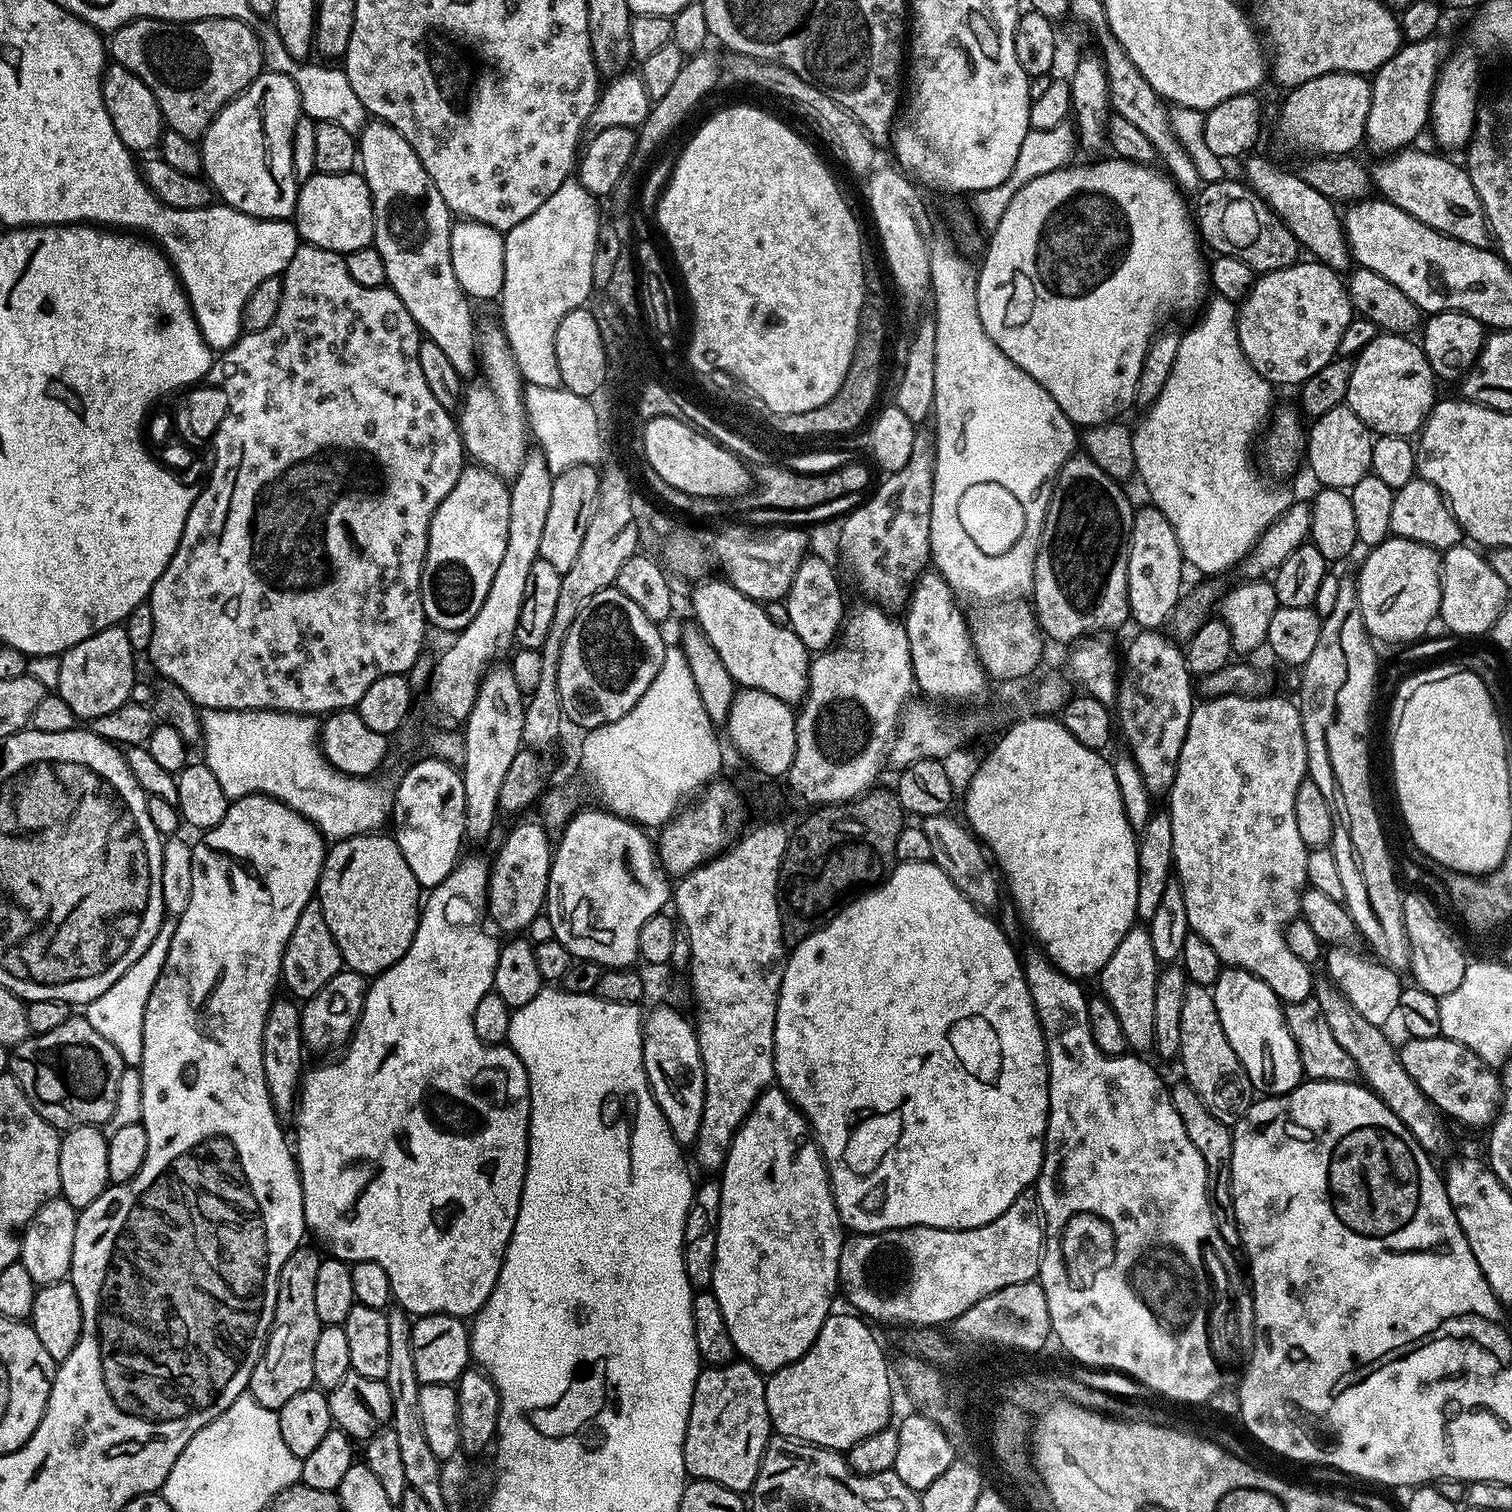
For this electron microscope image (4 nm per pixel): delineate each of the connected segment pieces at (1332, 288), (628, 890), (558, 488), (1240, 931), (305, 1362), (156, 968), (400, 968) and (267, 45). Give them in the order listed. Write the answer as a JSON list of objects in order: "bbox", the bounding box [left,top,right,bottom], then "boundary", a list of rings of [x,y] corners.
[{"bbox":[1236,262,1354,386],"boundary":[[[1297,262],[1291,264],[1288,268],[1282,270],[1274,270],[1273,272],[1263,273],[1252,285],[1247,296],[1238,304],[1238,315],[1236,317],[1236,330],[1238,332],[1238,342],[1242,346],[1242,350],[1246,354],[1246,358],[1254,366],[1254,370],[1258,370],[1258,374],[1262,374],[1262,378],[1266,378],[1273,386],[1280,384],[1293,384],[1299,386],[1303,384],[1306,378],[1310,378],[1314,374],[1318,374],[1322,370],[1322,366],[1326,366],[1339,353],[1340,343],[1342,342],[1342,334],[1346,334],[1346,326],[1350,326],[1350,322],[1354,319],[1354,309],[1350,298],[1348,297],[1348,289],[1345,281],[1342,279],[1341,273],[1335,268],[1328,268],[1325,264],[1319,262],[1308,262],[1312,264],[1304,264],[1305,262]]]},{"bbox":[546,810,670,969],"boundary":[[[599,810],[600,812],[580,812],[571,817],[568,823],[564,825],[559,833],[558,843],[555,845],[552,853],[552,869],[548,875],[548,898],[546,901],[546,914],[554,926],[554,938],[570,950],[570,954],[577,960],[589,960],[599,964],[601,969],[609,968],[630,968],[637,963],[640,951],[638,950],[638,934],[642,930],[642,922],[649,918],[661,915],[665,911],[664,903],[670,900],[670,883],[669,877],[665,875],[658,863],[658,852],[654,847],[652,840],[647,831],[641,825],[634,824],[630,820],[624,819],[623,816],[615,816],[613,812]]]},{"bbox":[539,465,600,574],"boundary":[[[593,465],[571,466],[564,473],[558,473],[552,477],[550,511],[546,514],[546,527],[542,530],[539,559],[550,562],[550,566],[554,566],[554,570],[558,570],[561,574],[570,570],[570,566],[574,566],[574,558],[578,558],[578,550],[582,550],[582,538],[586,538],[586,526],[590,522],[592,511],[596,509],[599,493],[600,472]]]},{"bbox":[1166,694,1314,1004],"boundary":[[[1277,694],[1266,696],[1214,696],[1204,698],[1193,707],[1190,714],[1190,726],[1186,730],[1186,738],[1182,742],[1182,754],[1178,758],[1176,777],[1167,793],[1166,811],[1172,817],[1174,830],[1174,876],[1182,885],[1186,898],[1186,918],[1191,931],[1197,932],[1206,942],[1210,942],[1214,954],[1218,954],[1221,965],[1230,968],[1241,968],[1254,978],[1262,978],[1270,990],[1284,1004],[1293,1004],[1309,999],[1314,992],[1313,969],[1294,950],[1290,950],[1286,935],[1287,924],[1300,916],[1300,894],[1308,884],[1306,874],[1306,858],[1309,849],[1302,842],[1302,834],[1298,834],[1298,822],[1294,818],[1294,798],[1298,794],[1298,786],[1308,775],[1308,759],[1306,758],[1306,738],[1302,730],[1300,709],[1295,703],[1283,700]]]},{"bbox":[247,1246,322,1409],"boundary":[[[301,1246],[292,1251],[292,1256],[282,1266],[280,1285],[276,1299],[276,1317],[272,1320],[272,1330],[268,1333],[268,1342],[264,1345],[264,1353],[254,1366],[247,1391],[262,1406],[280,1409],[294,1398],[294,1394],[302,1394],[302,1390],[313,1387],[314,1384],[314,1342],[318,1342],[318,1334],[322,1327],[318,1318],[318,1309],[314,1307],[314,1278],[318,1278],[318,1266],[322,1259],[312,1248]]]},{"bbox":[84,913,179,1067],"boundary":[[[167,913],[163,924],[155,935],[154,942],[147,948],[142,958],[134,962],[126,973],[118,978],[109,990],[103,992],[98,998],[89,1003],[84,1010],[84,1018],[88,1020],[98,1034],[102,1034],[115,1046],[123,1056],[127,1067],[139,1067],[142,1056],[142,1026],[145,1020],[146,1003],[149,1002],[154,984],[165,968],[166,958],[169,956],[170,943],[177,934],[179,917]]]},{"bbox":[294,855,530,1318],"boundary":[[[465,855],[463,859],[457,863],[451,874],[445,878],[436,888],[431,889],[427,893],[426,903],[423,905],[420,921],[416,927],[414,938],[410,942],[410,950],[406,950],[406,954],[398,962],[394,962],[394,966],[390,966],[385,972],[381,972],[368,985],[368,992],[364,995],[364,1008],[360,1011],[360,1020],[356,1024],[356,1031],[352,1033],[346,1047],[343,1049],[344,1057],[336,1060],[333,1064],[320,1064],[317,1068],[309,1067],[303,1073],[302,1083],[298,1089],[298,1107],[295,1109],[296,1116],[296,1140],[294,1136],[294,1155],[296,1157],[296,1167],[300,1170],[300,1185],[302,1186],[302,1194],[304,1195],[304,1222],[309,1233],[312,1232],[329,1248],[331,1255],[337,1260],[345,1262],[378,1262],[378,1266],[382,1266],[382,1270],[386,1270],[386,1274],[390,1278],[390,1286],[395,1303],[403,1308],[405,1312],[413,1317],[432,1316],[435,1312],[444,1312],[447,1316],[458,1316],[461,1318],[471,1317],[480,1311],[480,1307],[490,1298],[490,1294],[496,1285],[496,1279],[500,1273],[500,1267],[504,1261],[504,1252],[508,1249],[508,1243],[512,1237],[514,1230],[514,1222],[518,1218],[518,1210],[520,1209],[520,1199],[522,1198],[522,1186],[524,1185],[524,1175],[526,1174],[526,1166],[528,1165],[528,1119],[530,1118],[530,1086],[526,1078],[526,1070],[522,1066],[522,1062],[512,1049],[504,1044],[484,1044],[478,1034],[474,1034],[474,1006],[478,1006],[482,994],[493,991],[492,983],[494,982],[494,970],[498,962],[498,954],[500,953],[501,941],[495,940],[488,932],[483,932],[480,928],[467,928],[464,924],[455,924],[452,920],[444,917],[444,904],[452,904],[455,900],[461,900],[464,904],[480,904],[483,905],[488,898],[488,874],[490,864],[487,859],[483,860],[480,856]]]},{"bbox":[259,25,368,136],"boundary":[[[265,25],[259,33],[261,41],[261,52],[264,56],[265,67],[271,72],[286,73],[298,88],[300,109],[303,115],[313,119],[317,123],[324,121],[334,122],[342,126],[344,130],[350,131],[358,136],[361,130],[368,123],[368,115],[362,102],[358,99],[358,94],[354,93],[354,88],[350,85],[350,80],[339,67],[328,68],[313,62],[301,64],[286,53],[282,46],[282,40],[278,37],[276,28],[272,25]]]}]

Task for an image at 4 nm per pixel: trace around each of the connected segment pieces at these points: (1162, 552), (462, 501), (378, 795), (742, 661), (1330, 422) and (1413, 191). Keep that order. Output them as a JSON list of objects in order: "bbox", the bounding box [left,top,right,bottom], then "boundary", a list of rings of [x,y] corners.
[{"bbox":[1128,506,1184,630],"boundary":[[[1151,506],[1137,507],[1132,518],[1132,534],[1128,541],[1128,614],[1131,623],[1137,624],[1137,629],[1160,630],[1171,621],[1172,611],[1182,599],[1180,583],[1184,580],[1184,571],[1184,555],[1178,546],[1178,538],[1174,538],[1174,526],[1166,522],[1166,514]]]},{"bbox":[420,466,510,634],"boundary":[[[479,466],[465,467],[454,482],[454,490],[442,498],[438,510],[432,516],[428,527],[428,549],[424,555],[424,574],[420,578],[420,597],[424,619],[436,628],[445,628],[455,634],[478,614],[478,606],[486,602],[486,590],[494,582],[498,562],[506,554],[506,534],[510,530],[510,488],[501,477]]]},{"bbox":[200,708,392,841],"boundary":[[[221,708],[205,711],[200,717],[203,728],[203,763],[218,778],[229,798],[263,794],[279,800],[312,821],[329,841],[375,833],[389,823],[392,796],[376,778],[347,776],[331,764],[318,743],[322,731],[315,719],[304,714],[253,710],[224,712]]]},{"bbox":[691,578,810,706],"boundary":[[[717,578],[717,580],[705,579],[703,582],[697,583],[696,588],[692,592],[692,616],[691,619],[702,630],[702,634],[710,642],[710,646],[714,646],[714,650],[718,650],[718,658],[722,658],[722,666],[726,666],[726,670],[730,674],[730,678],[736,681],[737,685],[741,689],[746,688],[760,688],[766,694],[774,694],[774,698],[778,698],[782,702],[796,706],[803,701],[804,696],[808,693],[808,665],[810,663],[810,651],[798,638],[798,634],[792,632],[792,629],[788,626],[782,626],[779,628],[778,625],[772,621],[772,616],[767,612],[765,605],[759,600],[751,600],[746,598],[739,590],[736,589],[733,584],[728,583],[727,580],[723,578]]]},{"bbox":[1306,403,1374,490],"boundary":[[[1347,403],[1326,410],[1326,414],[1315,417],[1306,432],[1306,468],[1312,471],[1317,485],[1325,488],[1351,490],[1372,470],[1372,442],[1374,433],[1354,414]]]},{"bbox":[1371,146,1490,248],"boundary":[[[1409,146],[1385,155],[1376,165],[1371,165],[1375,191],[1394,206],[1406,210],[1418,222],[1470,246],[1488,248],[1490,233],[1482,202],[1470,182],[1467,167],[1455,164],[1444,156],[1432,152],[1419,152],[1419,147]]]}]

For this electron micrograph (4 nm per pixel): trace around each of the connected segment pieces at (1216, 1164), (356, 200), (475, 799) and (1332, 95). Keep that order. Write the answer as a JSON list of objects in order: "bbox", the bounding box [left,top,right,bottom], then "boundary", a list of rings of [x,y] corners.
[{"bbox":[1172,1082,1241,1250],"boundary":[[[1186,1082],[1172,1084],[1172,1105],[1178,1110],[1178,1118],[1182,1118],[1182,1126],[1186,1126],[1186,1134],[1190,1134],[1190,1142],[1202,1154],[1202,1162],[1206,1162],[1208,1171],[1208,1201],[1210,1202],[1210,1214],[1214,1214],[1214,1223],[1222,1234],[1222,1239],[1233,1250],[1241,1247],[1238,1222],[1234,1218],[1234,1206],[1232,1205],[1232,1128],[1223,1124],[1218,1118],[1206,1110],[1202,1098]]]},{"bbox":[294,171,374,254],"boundary":[[[359,171],[342,174],[316,172],[299,185],[294,223],[299,239],[322,250],[347,254],[369,247],[374,240],[372,195]]]},{"bbox":[462,667,525,841],"boundary":[[[489,667],[480,680],[480,689],[474,698],[474,706],[462,728],[462,779],[465,784],[464,835],[470,841],[484,840],[492,832],[498,817],[498,790],[510,771],[514,754],[522,750],[522,722],[524,721],[525,693],[518,690],[511,667]]]},{"bbox":[1280,72,1371,156],"boundary":[[[1331,72],[1319,75],[1309,82],[1295,85],[1280,112],[1280,130],[1286,141],[1314,156],[1349,155],[1359,143],[1365,141],[1366,116],[1370,112],[1371,81],[1357,72]]]}]

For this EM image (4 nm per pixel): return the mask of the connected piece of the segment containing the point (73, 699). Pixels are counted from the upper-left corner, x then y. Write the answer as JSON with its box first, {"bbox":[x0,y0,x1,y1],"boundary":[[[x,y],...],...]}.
{"bbox":[55,627,136,721],"boundary":[[[127,627],[103,628],[62,653],[55,691],[81,721],[101,718],[127,703],[133,695],[131,692],[136,684],[136,660],[132,656],[135,656],[134,649],[128,641]]]}

